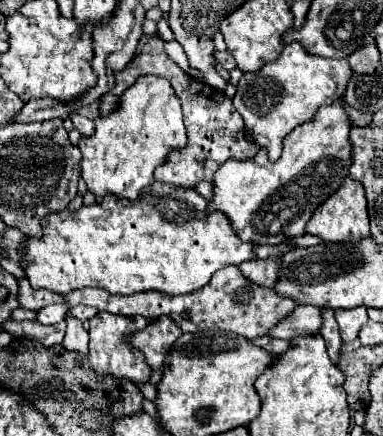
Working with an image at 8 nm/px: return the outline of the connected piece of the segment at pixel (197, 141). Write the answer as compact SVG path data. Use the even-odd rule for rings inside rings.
M151 36L141 54L137 54L125 70L117 72L117 84L115 88L101 98L101 114L109 114L113 108L117 108L119 96L143 74L153 74L153 76L163 76L171 82L177 98L181 100L183 106L183 120L187 126L187 146L175 154L169 156L165 164L161 164L155 170L155 180L157 182L167 182L183 188L193 188L201 180L213 180L213 174L219 170L223 162L229 158L235 160L249 160L259 152L259 144L253 144L245 136L245 124L241 120L241 114L233 108L231 98L227 98L223 92L207 86L201 80L191 78L187 72L183 72L165 52L163 40L159 36Z

